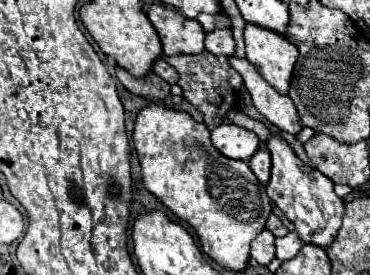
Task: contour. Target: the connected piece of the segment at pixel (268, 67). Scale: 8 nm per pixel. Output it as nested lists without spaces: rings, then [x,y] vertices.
[[[245,25],[245,45],[247,45],[247,61],[255,65],[259,75],[281,95],[289,93],[291,73],[297,61],[297,47],[281,39],[281,35],[273,35],[273,31],[265,31],[263,27]]]

